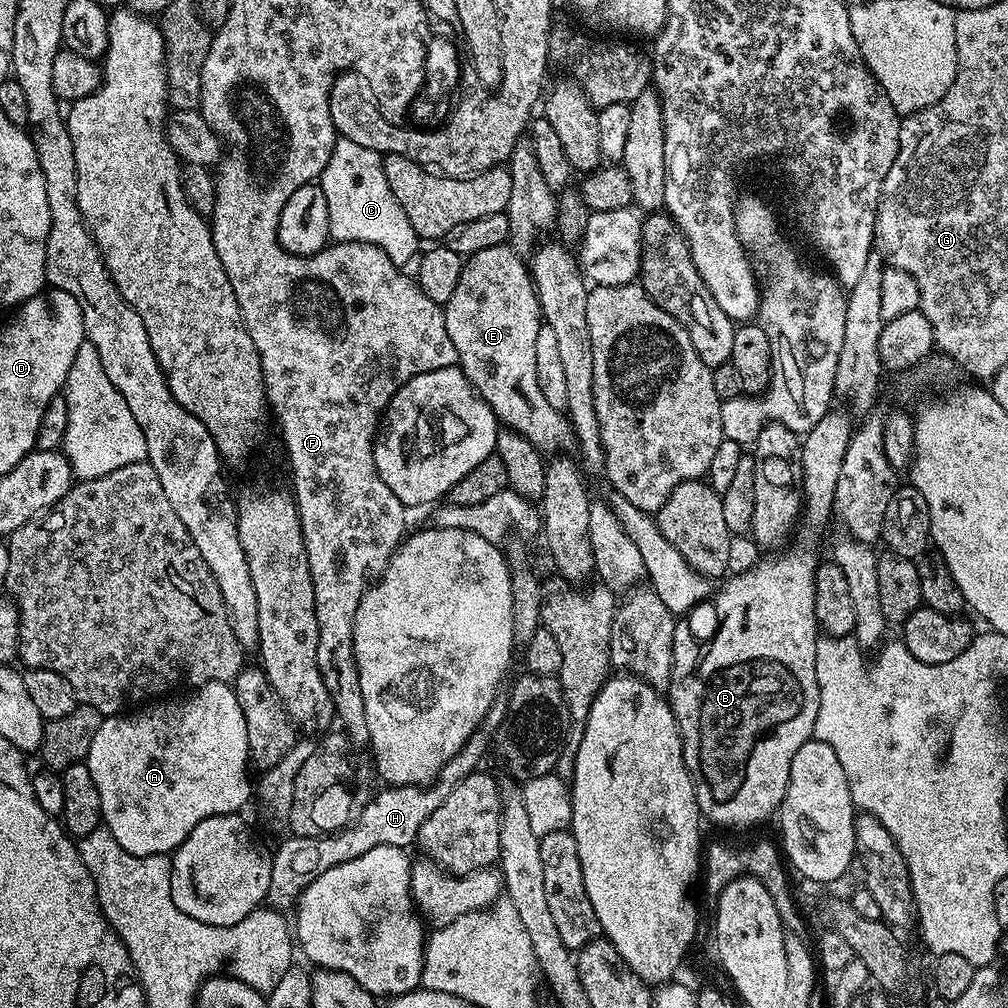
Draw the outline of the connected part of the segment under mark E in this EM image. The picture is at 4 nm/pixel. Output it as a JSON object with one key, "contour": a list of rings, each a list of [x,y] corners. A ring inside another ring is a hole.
{"contour":[[[507,243],[478,250],[465,259],[462,278],[458,278],[454,294],[442,307],[458,367],[476,389],[476,395],[492,407],[497,421],[522,434],[542,454],[573,447],[574,433],[567,415],[546,402],[538,382],[536,351],[542,317],[525,257]]]}

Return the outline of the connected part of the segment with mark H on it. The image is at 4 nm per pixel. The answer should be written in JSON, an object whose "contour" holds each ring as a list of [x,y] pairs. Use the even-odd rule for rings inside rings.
{"contour":[[[501,694],[494,698],[490,710],[486,714],[483,722],[476,727],[476,732],[442,766],[442,770],[431,784],[424,786],[395,786],[381,787],[381,792],[357,811],[353,821],[346,828],[341,828],[338,832],[330,832],[322,836],[298,836],[289,835],[289,840],[281,842],[271,853],[273,862],[273,873],[270,876],[269,892],[266,897],[267,903],[277,910],[288,910],[292,903],[299,901],[304,895],[306,886],[314,882],[326,870],[338,866],[342,862],[350,862],[350,858],[358,858],[358,854],[366,854],[366,850],[374,850],[374,846],[398,846],[408,850],[417,843],[422,822],[446,802],[450,790],[458,786],[469,776],[471,772],[477,771],[481,767],[480,759],[484,756],[484,751],[488,748],[488,743],[492,740],[495,732],[501,731],[504,723],[504,715],[508,713],[507,695]]]}

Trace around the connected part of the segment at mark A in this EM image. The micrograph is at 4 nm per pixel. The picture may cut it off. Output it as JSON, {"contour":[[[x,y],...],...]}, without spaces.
{"contour":[[[209,682],[189,696],[192,697],[185,704],[165,699],[123,714],[105,716],[98,726],[98,734],[94,734],[94,742],[90,742],[86,763],[94,786],[98,786],[98,798],[102,798],[102,824],[114,834],[118,846],[132,844],[132,840],[124,840],[124,836],[148,836],[148,840],[152,840],[152,816],[160,816],[164,804],[188,804],[196,816],[206,819],[239,813],[248,796],[250,800],[253,795],[250,780],[248,784],[246,718],[242,706],[238,706],[235,687],[231,683]]]}

